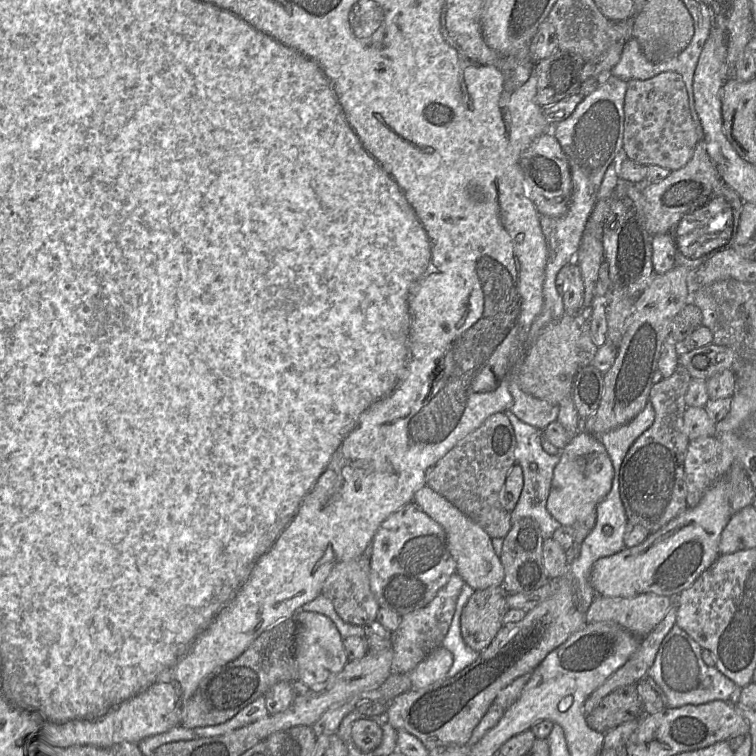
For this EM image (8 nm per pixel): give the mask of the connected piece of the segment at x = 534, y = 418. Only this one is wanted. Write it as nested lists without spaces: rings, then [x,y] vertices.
[[[514,374],[509,384],[509,391],[513,398],[510,410],[523,422],[543,430],[554,422],[559,414],[559,405],[551,404],[523,392],[519,387],[519,378]]]

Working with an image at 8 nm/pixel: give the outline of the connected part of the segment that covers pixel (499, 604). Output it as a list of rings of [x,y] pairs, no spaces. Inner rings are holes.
[[[503,584],[475,590],[465,604],[460,618],[461,635],[471,649],[481,652],[494,639],[502,627],[502,619],[508,610],[506,598],[508,592]]]

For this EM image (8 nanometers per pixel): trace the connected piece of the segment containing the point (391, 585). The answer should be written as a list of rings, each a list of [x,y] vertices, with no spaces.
[[[414,502],[404,505],[389,515],[381,523],[373,537],[369,575],[370,588],[380,607],[390,609],[399,616],[425,607],[454,573],[456,573],[456,562],[449,551],[443,527]]]

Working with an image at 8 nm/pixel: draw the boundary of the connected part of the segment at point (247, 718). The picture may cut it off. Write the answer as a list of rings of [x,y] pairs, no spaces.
[[[260,696],[228,721],[216,725],[194,728],[193,732],[198,737],[220,736],[261,720],[267,715],[269,713],[266,708],[265,696]]]

